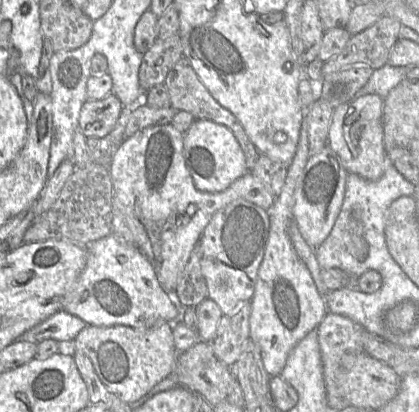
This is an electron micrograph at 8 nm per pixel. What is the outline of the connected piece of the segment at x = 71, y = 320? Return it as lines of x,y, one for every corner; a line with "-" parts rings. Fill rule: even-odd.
61,310
26,331
18,340
38,344
44,340
72,342
87,324
80,318

